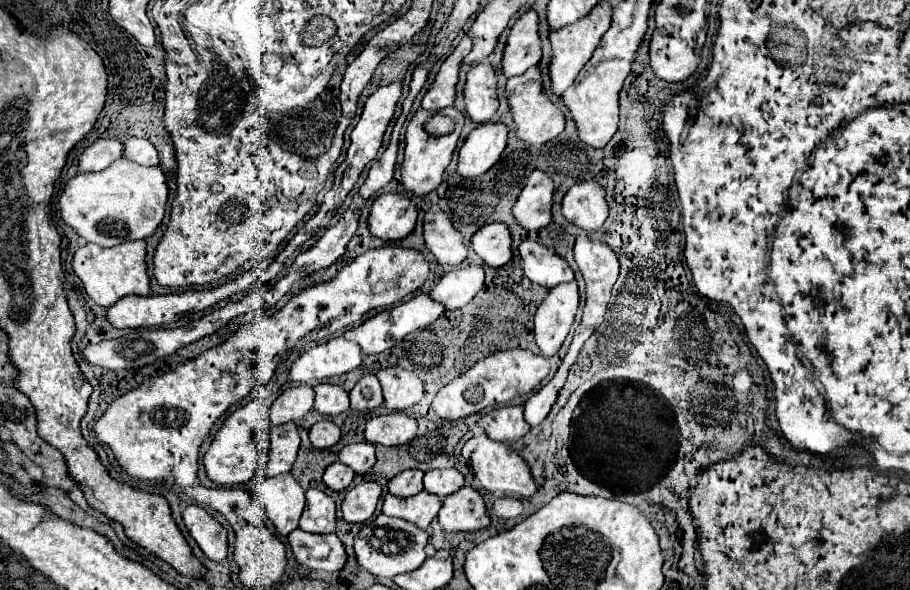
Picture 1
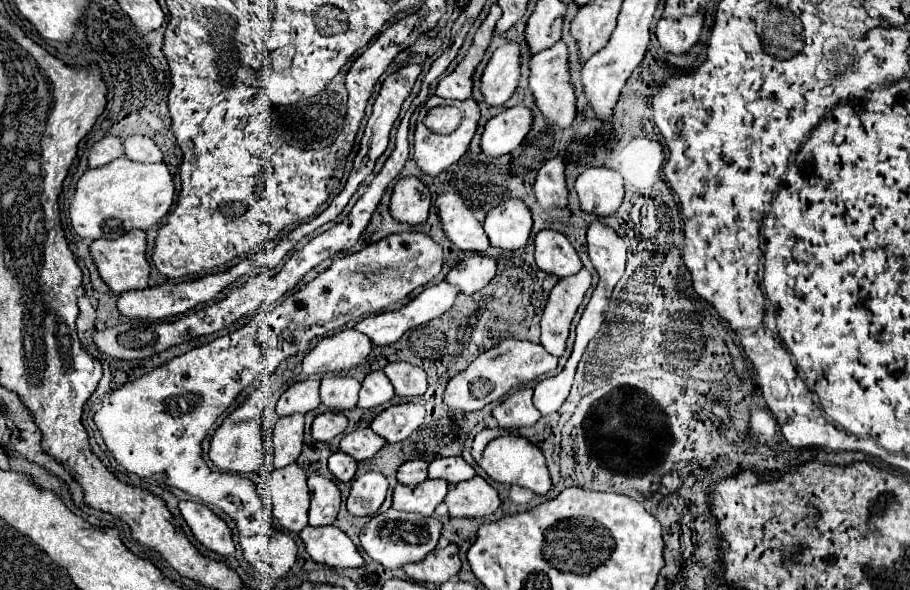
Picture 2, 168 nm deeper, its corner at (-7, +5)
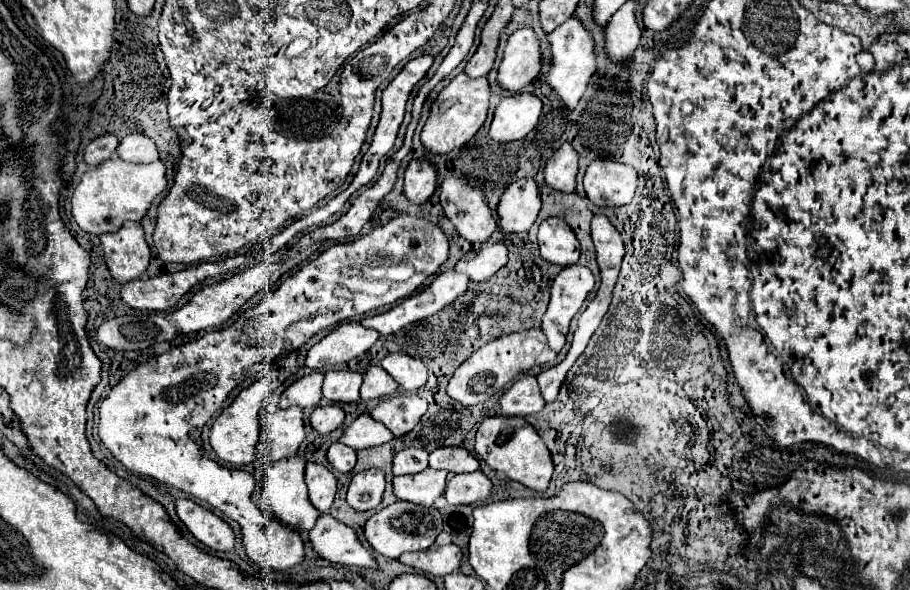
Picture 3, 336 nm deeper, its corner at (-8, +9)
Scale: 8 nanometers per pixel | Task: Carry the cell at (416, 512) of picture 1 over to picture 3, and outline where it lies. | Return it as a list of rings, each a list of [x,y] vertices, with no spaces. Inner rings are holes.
[[[427,468],[413,476],[395,476],[393,478],[393,492],[399,500],[415,502],[425,508],[433,506],[433,500],[445,492],[445,470]]]

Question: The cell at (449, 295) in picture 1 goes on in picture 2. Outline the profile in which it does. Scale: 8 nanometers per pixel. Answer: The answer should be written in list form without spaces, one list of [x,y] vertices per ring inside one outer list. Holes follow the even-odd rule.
[[[470,256],[458,262],[448,274],[446,282],[460,286],[460,292],[474,294],[484,288],[496,274],[496,262],[490,256]]]

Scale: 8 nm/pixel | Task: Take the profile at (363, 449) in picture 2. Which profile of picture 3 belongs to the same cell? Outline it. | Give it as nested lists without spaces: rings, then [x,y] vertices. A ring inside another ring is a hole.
[[[361,414],[351,426],[345,428],[343,436],[339,438],[339,442],[357,452],[371,446],[381,446],[389,440],[393,440],[393,434],[381,422],[373,420],[371,414]]]

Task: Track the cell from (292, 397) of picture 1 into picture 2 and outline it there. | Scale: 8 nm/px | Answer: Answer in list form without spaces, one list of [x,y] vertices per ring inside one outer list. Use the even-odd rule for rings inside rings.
[[[312,378],[292,384],[278,400],[278,406],[276,406],[278,416],[290,416],[294,412],[306,414],[318,408],[320,404],[318,388],[320,388],[320,380],[312,380]]]

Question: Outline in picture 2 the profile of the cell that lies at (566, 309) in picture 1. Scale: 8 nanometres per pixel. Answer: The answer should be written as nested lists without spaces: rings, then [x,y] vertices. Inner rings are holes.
[[[582,268],[578,274],[560,278],[556,286],[550,292],[550,298],[546,302],[544,314],[542,314],[542,340],[540,344],[554,356],[562,356],[570,322],[582,304],[588,288],[592,282],[592,274]]]

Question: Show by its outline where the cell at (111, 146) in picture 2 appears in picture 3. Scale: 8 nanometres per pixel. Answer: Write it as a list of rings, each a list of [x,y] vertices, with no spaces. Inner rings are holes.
[[[111,134],[99,136],[99,138],[95,138],[95,140],[85,148],[85,162],[87,162],[89,166],[97,166],[97,164],[105,162],[107,158],[111,158],[111,156],[115,154],[117,146],[119,146],[119,138],[117,138],[117,136],[111,136]]]

